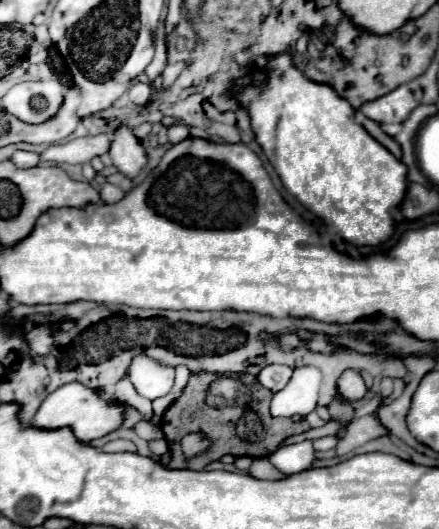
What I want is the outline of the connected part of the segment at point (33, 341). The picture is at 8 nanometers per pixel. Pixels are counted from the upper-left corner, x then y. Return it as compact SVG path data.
M33 326L27 332L27 342L29 342L29 350L35 358L43 358L49 348L51 348L51 336L49 336L49 326Z

